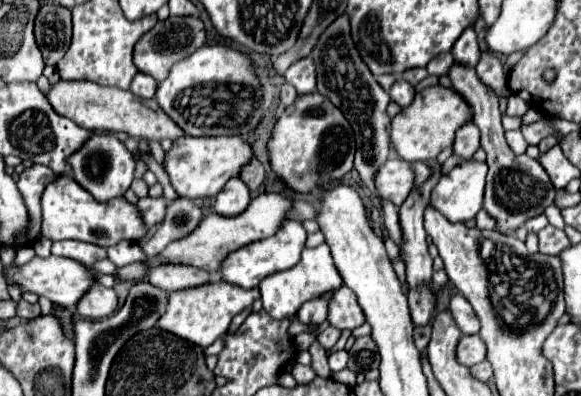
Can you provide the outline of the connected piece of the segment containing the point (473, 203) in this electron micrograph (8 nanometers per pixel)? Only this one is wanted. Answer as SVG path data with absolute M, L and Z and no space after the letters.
M467 160L441 176L431 192L431 204L451 222L475 218L483 206L487 164Z

